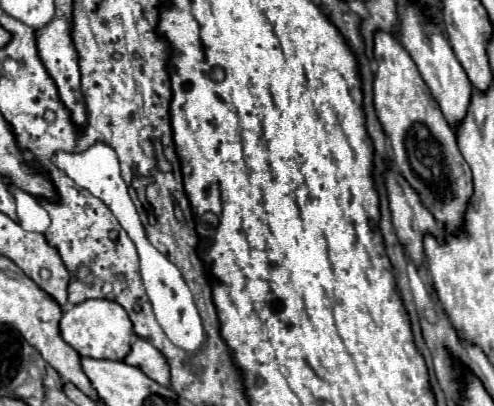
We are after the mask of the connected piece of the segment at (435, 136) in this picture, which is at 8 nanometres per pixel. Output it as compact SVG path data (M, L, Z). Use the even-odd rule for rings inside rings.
M375 31L373 41L373 57L377 63L373 101L383 131L391 139L393 161L403 177L421 193L421 201L425 201L433 217L457 225L457 221L461 221L461 209L465 209L465 201L469 201L473 193L473 181L469 177L469 165L465 165L457 149L455 133L399 39L391 33Z

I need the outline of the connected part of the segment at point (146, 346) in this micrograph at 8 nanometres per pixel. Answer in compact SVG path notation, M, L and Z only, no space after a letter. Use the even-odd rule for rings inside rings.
M135 339L131 343L131 349L123 359L123 363L141 369L147 377L157 381L159 385L165 385L165 387L169 385L169 367L165 357L145 339Z

